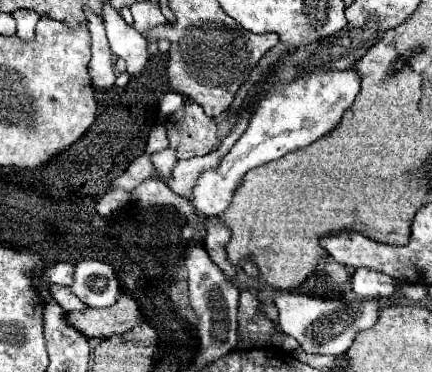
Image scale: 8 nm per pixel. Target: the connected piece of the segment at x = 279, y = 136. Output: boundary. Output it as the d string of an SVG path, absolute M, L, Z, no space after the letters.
M356 65L342 71L312 71L290 83L276 83L274 91L266 93L258 101L244 135L220 161L218 169L202 173L202 177L194 185L192 207L200 209L208 217L224 213L232 201L238 183L250 169L280 159L290 151L298 151L318 141L320 137L326 137L334 127L338 127L342 115L346 113L346 109L350 109L358 91L360 75L356 71Z

